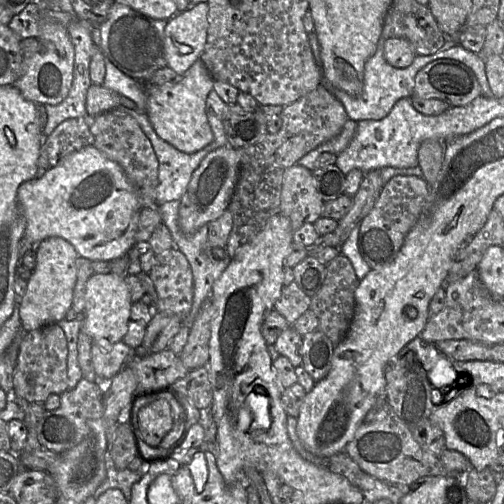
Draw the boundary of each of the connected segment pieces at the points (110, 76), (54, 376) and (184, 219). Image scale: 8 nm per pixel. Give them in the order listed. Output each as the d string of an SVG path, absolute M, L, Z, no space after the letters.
M106 57L105 67L106 74L104 79L104 86L117 92L121 96L132 100L135 104L137 104L140 113L144 113L144 101L147 100L147 94L142 88L140 81L136 81L135 79L125 75Z
M56 323L25 333L19 345L14 371L13 389L16 394L28 402L40 403L44 403L50 394L61 395L67 390L67 356L67 339Z
M228 144L208 153L193 172L187 190L181 199L179 226L186 234L192 234L209 222L219 218L230 204L241 166L238 149Z

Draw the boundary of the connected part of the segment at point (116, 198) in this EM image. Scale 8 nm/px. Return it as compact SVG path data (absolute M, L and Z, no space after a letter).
M87 146L77 152L74 152L63 159L58 165L50 167L40 178L26 181L18 188L18 203L20 210L25 218L24 237L33 245L39 244L41 241L50 237L60 237L69 242L79 256L89 259L90 261L102 260L112 262L126 254L136 245L135 234L139 224L142 205L140 197L135 185L127 178L123 169L114 161L107 158L98 148Z

